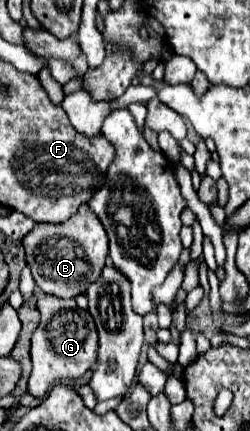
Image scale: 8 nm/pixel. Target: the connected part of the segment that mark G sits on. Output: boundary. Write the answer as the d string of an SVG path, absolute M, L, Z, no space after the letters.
M41 296L37 308L41 312L41 322L31 338L33 372L29 376L29 392L35 398L43 398L53 384L61 380L79 378L97 362L99 334L89 310L79 308L75 300Z

